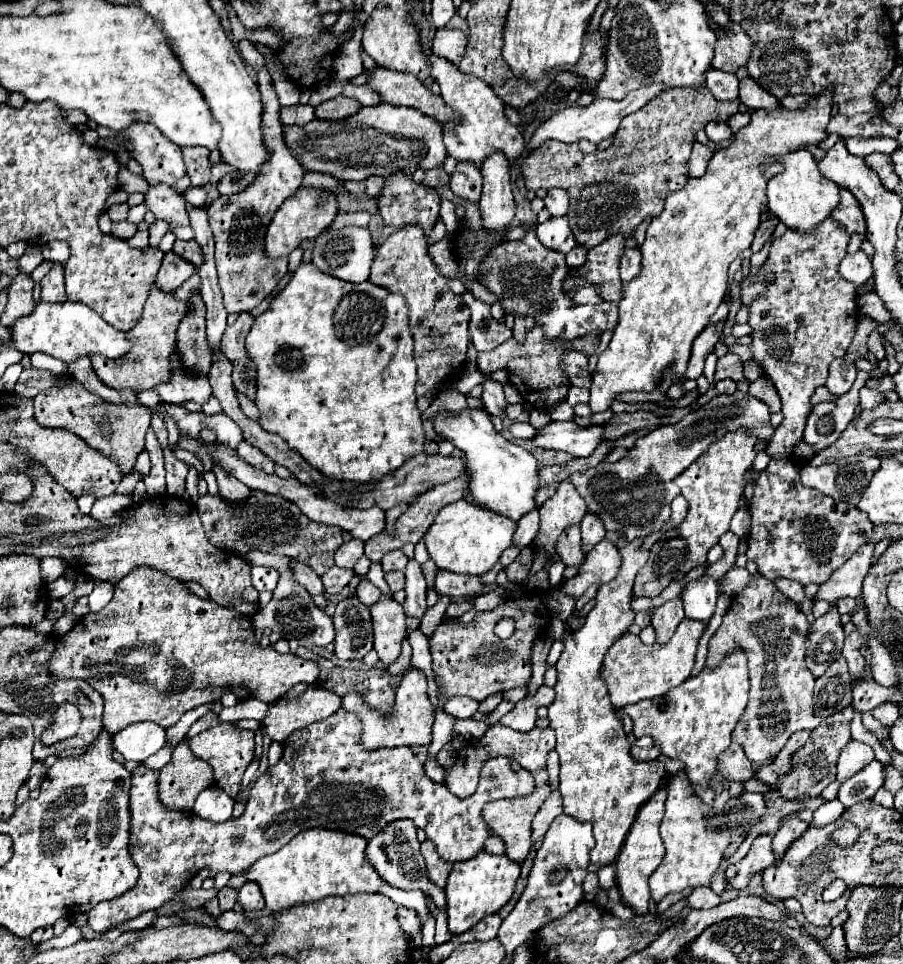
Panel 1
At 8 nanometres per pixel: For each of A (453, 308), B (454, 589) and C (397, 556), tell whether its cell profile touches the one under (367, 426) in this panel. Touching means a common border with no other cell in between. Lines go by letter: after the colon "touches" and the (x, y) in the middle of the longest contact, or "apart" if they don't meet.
A: touches (409, 328)
B: apart
C: apart

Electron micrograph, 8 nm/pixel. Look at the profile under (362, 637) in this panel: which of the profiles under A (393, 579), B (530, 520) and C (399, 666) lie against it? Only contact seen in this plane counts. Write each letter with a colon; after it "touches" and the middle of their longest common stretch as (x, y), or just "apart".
A: apart
B: apart
C: apart

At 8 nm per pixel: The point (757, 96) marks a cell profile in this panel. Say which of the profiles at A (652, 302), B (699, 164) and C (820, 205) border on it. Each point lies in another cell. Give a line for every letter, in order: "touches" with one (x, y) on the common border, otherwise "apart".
A: touches (766, 111)
B: apart
C: apart

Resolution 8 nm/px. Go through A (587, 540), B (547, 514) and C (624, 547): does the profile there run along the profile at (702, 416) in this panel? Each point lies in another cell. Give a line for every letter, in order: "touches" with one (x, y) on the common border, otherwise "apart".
A: touches (598, 518)
B: touches (579, 494)
C: touches (631, 539)

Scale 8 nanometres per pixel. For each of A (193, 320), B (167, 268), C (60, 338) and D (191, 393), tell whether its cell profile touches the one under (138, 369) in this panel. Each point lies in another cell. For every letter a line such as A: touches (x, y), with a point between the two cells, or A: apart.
A: touches (178, 324)
B: touches (162, 289)
C: touches (118, 357)
D: touches (170, 370)

